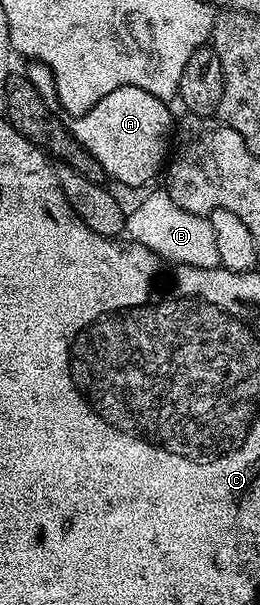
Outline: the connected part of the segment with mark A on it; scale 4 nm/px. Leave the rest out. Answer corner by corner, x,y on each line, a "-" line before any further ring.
132,85
122,86
103,96
79,118
72,119
69,129
114,181
137,188
151,181
164,167
171,148
173,118
168,103

